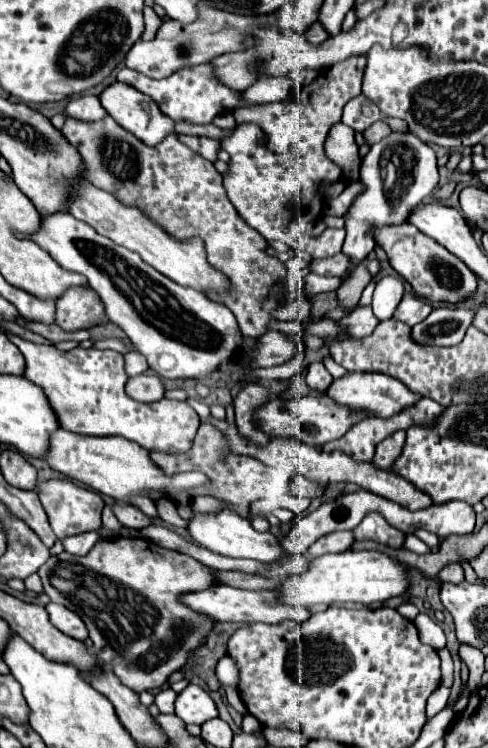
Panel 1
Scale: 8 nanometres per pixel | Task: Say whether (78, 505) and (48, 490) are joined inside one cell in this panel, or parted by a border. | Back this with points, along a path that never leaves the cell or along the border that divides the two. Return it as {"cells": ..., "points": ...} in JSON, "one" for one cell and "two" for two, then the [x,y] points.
{"cells":"one","points":[[66,491]]}

